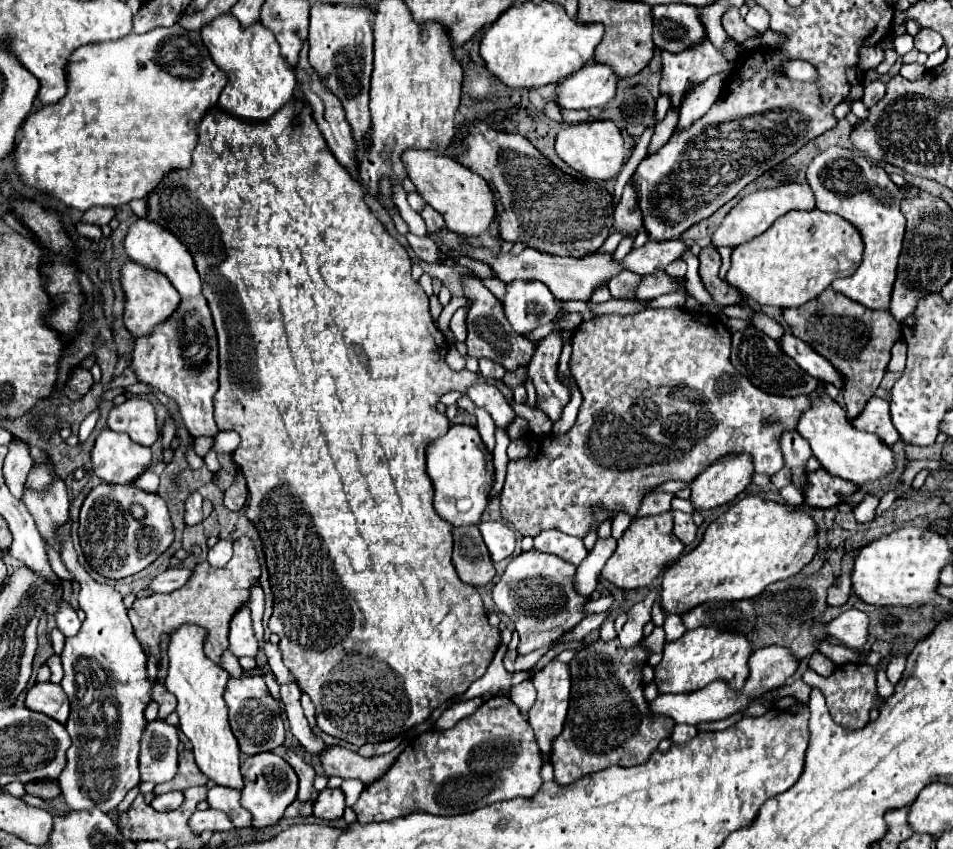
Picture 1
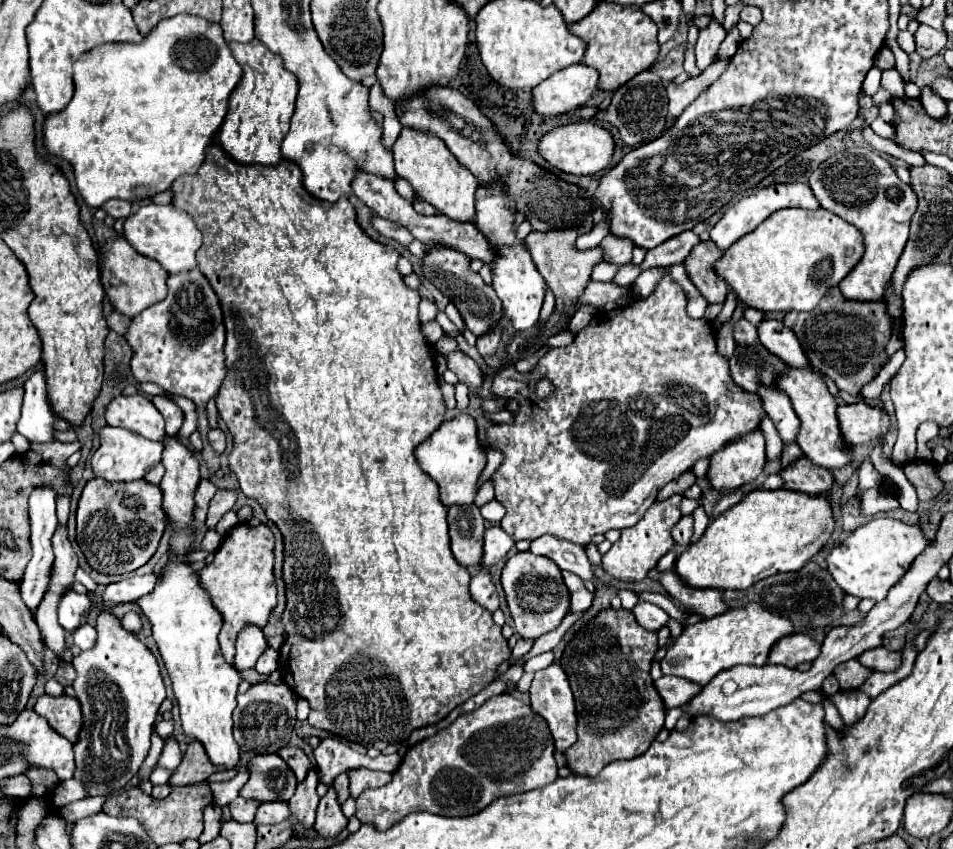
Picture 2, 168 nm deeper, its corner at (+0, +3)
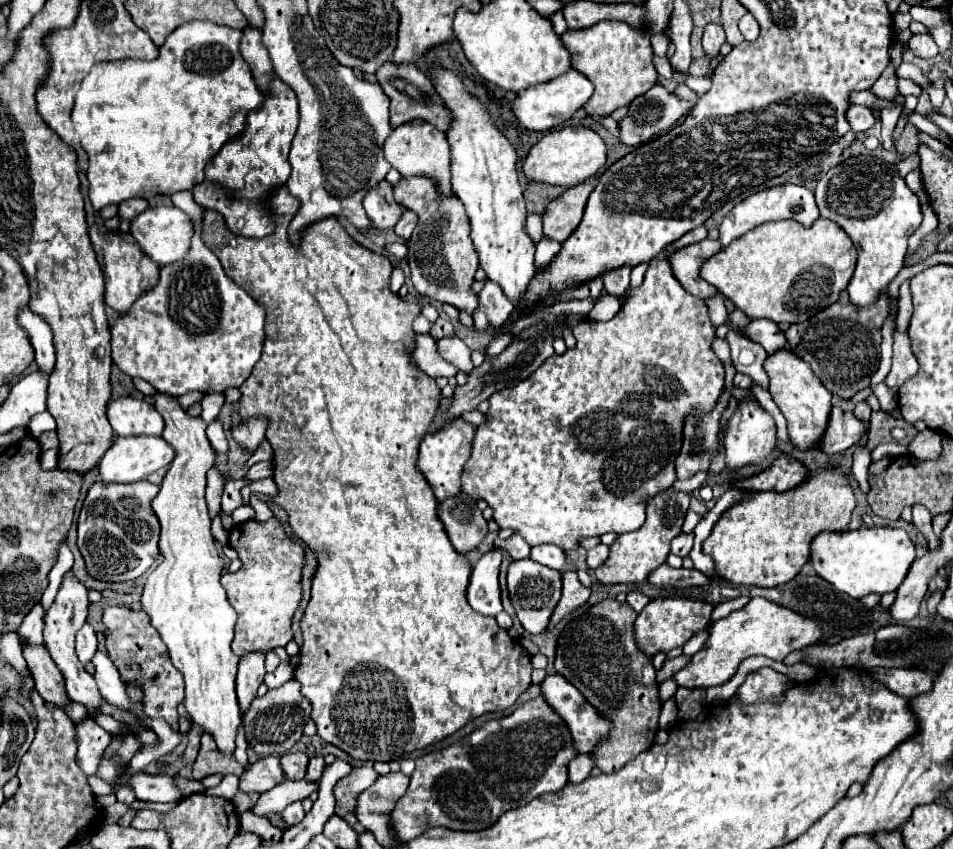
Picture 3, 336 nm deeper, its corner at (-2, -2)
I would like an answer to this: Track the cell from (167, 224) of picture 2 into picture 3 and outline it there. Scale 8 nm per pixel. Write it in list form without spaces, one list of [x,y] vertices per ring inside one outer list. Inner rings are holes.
[[[150,207],[132,221],[130,233],[136,237],[144,253],[162,267],[162,265],[168,265],[172,261],[180,261],[182,257],[186,257],[194,229],[192,229],[190,217],[178,207]]]

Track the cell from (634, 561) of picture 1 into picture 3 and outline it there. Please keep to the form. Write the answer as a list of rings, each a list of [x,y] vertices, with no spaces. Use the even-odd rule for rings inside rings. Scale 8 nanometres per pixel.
[[[672,487],[652,497],[646,503],[644,525],[634,533],[622,533],[616,537],[616,541],[610,545],[608,559],[594,571],[596,579],[604,585],[646,581],[648,573],[666,561],[670,553],[670,541],[682,533],[682,523],[688,511],[688,503],[690,503],[690,493],[682,493]]]

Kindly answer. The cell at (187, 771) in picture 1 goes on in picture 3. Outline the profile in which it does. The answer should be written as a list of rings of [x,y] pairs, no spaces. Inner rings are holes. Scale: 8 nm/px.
[[[210,733],[202,735],[202,747],[200,747],[198,759],[194,763],[194,771],[192,771],[194,779],[200,781],[200,779],[214,775],[214,773],[240,775],[242,771],[244,771],[244,767],[236,761],[234,755],[224,755],[218,751],[218,745]]]

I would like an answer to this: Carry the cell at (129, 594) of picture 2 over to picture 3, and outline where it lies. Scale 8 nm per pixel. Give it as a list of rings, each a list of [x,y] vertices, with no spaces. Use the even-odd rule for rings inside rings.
[[[84,623],[80,633],[76,633],[76,655],[78,655],[80,663],[86,665],[92,661],[94,653],[96,653],[96,633],[94,633],[92,625]]]

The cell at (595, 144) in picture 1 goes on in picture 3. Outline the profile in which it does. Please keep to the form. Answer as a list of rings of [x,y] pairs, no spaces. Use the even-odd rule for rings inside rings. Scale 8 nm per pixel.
[[[564,127],[546,133],[526,155],[522,171],[530,181],[572,187],[588,177],[596,175],[596,171],[606,163],[606,145],[598,133],[586,127]]]

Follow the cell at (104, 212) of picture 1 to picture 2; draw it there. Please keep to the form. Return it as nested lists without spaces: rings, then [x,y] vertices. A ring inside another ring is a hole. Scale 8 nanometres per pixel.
[[[108,200],[106,204],[102,204],[102,210],[108,214],[108,216],[112,216],[112,218],[128,218],[128,214],[130,214],[130,202],[126,202],[126,200]]]

